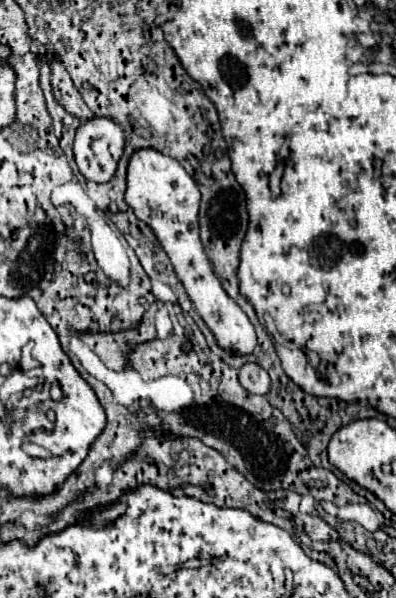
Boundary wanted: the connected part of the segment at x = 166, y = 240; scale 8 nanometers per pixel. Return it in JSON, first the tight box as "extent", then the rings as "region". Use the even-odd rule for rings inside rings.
{"extent":[125,148,257,356],"region":[[[153,148],[137,150],[127,168],[127,192],[125,200],[133,208],[135,216],[147,222],[163,250],[167,252],[177,278],[183,282],[195,310],[201,314],[203,322],[215,334],[217,344],[235,356],[251,354],[257,346],[257,336],[253,324],[247,314],[223,292],[219,278],[213,272],[209,258],[203,252],[203,244],[199,240],[199,188],[195,180],[185,172],[185,168],[171,156],[165,156]]]}

